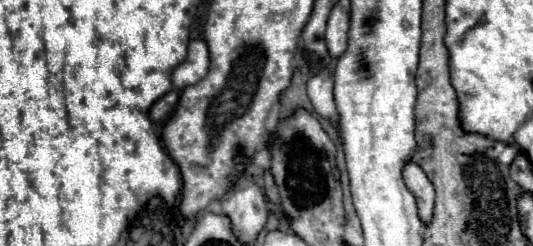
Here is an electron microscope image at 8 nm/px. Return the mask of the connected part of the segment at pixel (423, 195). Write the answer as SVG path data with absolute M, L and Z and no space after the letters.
M408 162L404 166L404 182L408 190L416 196L418 202L418 216L424 224L432 220L434 214L434 186L428 180L428 176L422 172L422 168L416 162Z

